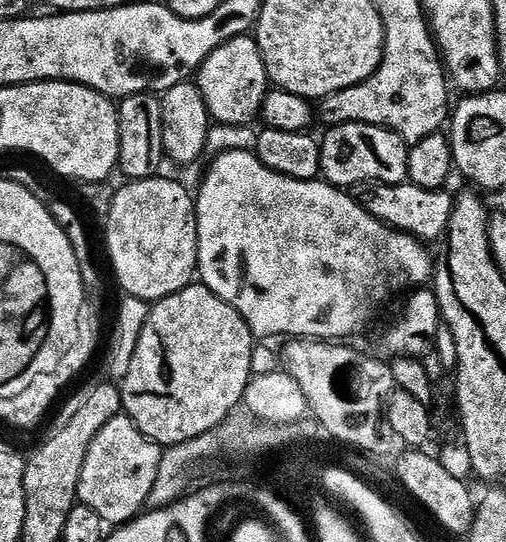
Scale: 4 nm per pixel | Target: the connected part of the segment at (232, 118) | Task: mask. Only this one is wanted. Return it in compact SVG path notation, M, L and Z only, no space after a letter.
M250 34L237 36L224 42L224 46L212 50L210 57L196 73L196 83L210 111L211 121L218 123L219 120L222 124L246 124L254 119L257 121L271 87L257 39Z

